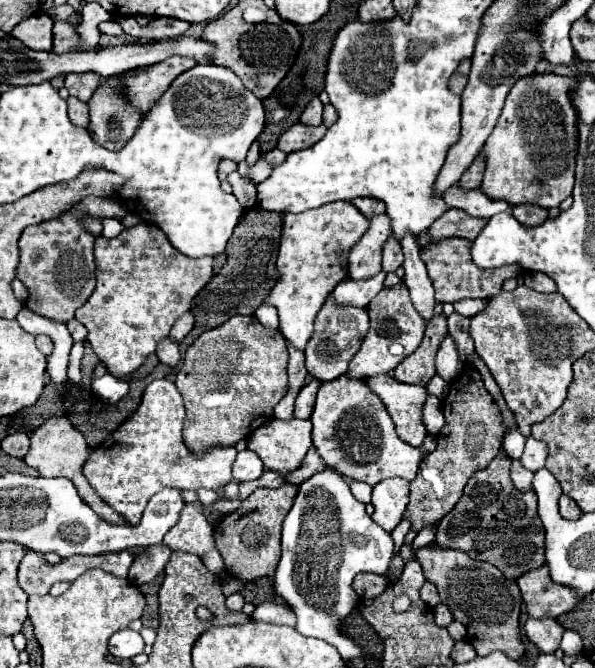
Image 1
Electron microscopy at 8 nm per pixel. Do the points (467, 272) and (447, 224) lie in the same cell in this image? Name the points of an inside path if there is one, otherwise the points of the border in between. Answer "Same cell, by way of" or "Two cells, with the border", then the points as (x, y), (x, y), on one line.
Two cells, with the border (427, 231), (428, 237), (433, 242), (438, 242), (440, 239), (443, 238), (454, 237), (464, 238), (472, 241)

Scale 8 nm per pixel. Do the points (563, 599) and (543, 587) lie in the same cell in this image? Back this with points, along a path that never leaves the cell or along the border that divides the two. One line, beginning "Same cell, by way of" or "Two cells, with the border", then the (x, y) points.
Same cell, by way of (551, 587)

